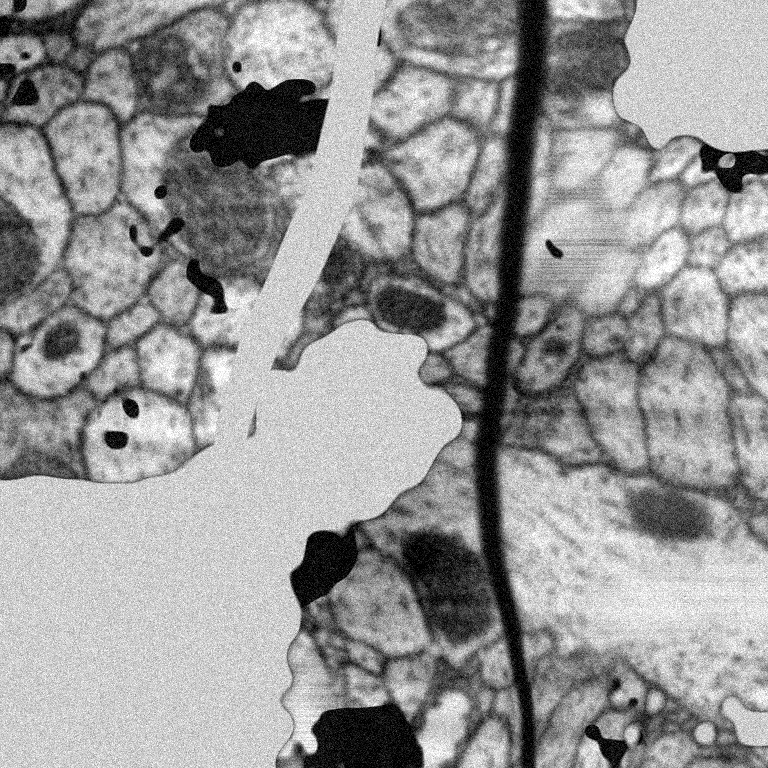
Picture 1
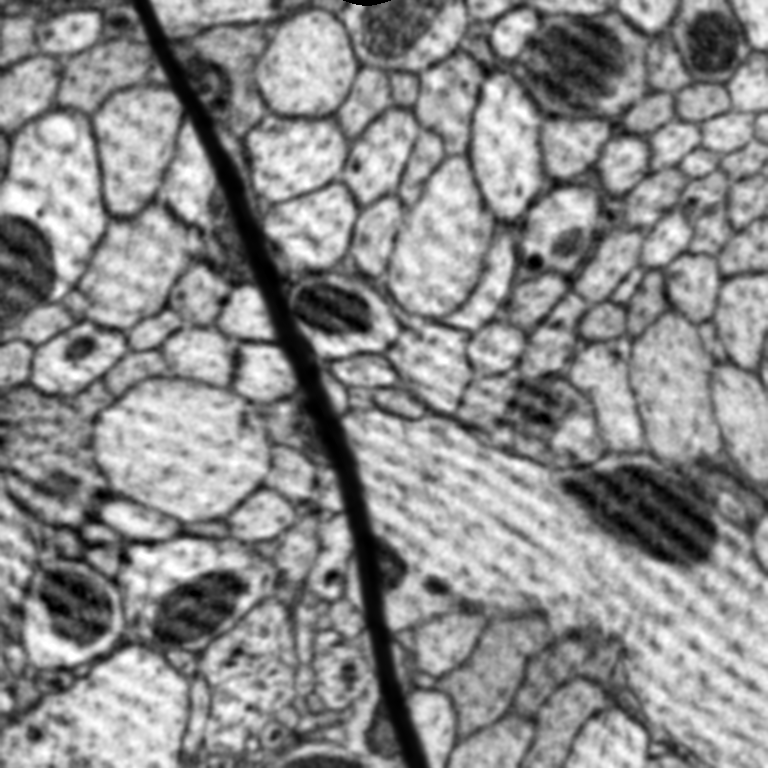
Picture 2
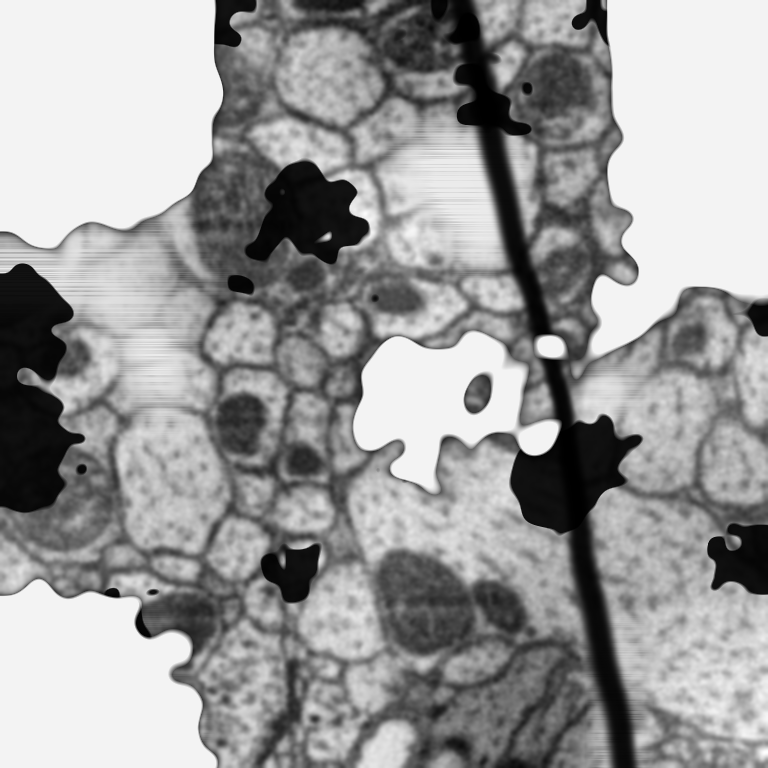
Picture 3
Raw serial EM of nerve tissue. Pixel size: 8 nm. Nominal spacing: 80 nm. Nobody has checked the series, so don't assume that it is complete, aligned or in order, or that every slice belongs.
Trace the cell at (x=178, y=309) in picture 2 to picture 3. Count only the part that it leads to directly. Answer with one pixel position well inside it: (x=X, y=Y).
(x=186, y=315)

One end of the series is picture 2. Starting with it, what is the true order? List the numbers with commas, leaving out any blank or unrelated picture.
2, 1, 3

